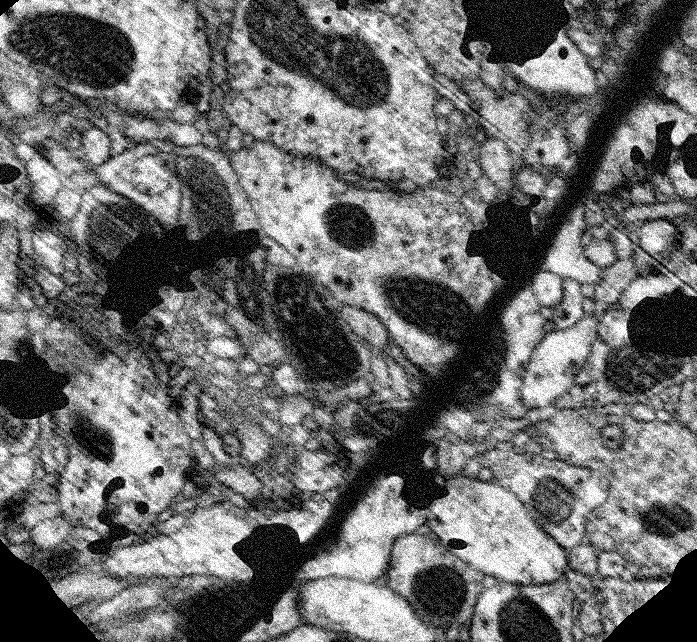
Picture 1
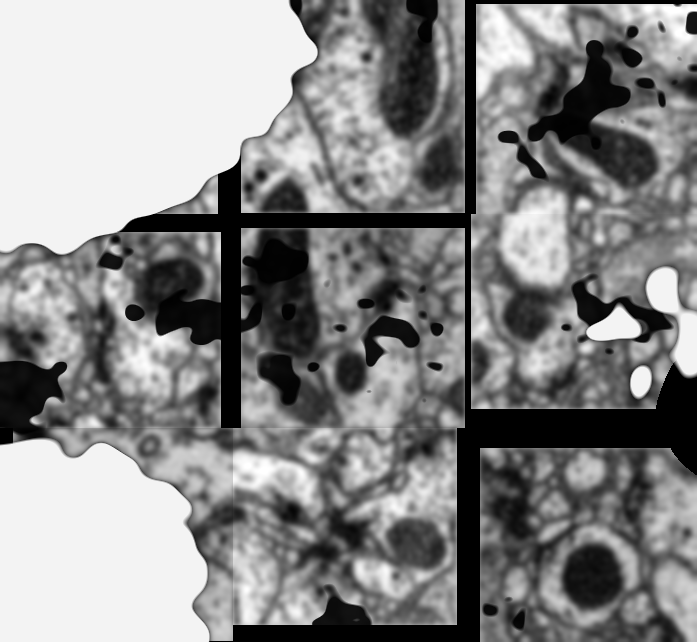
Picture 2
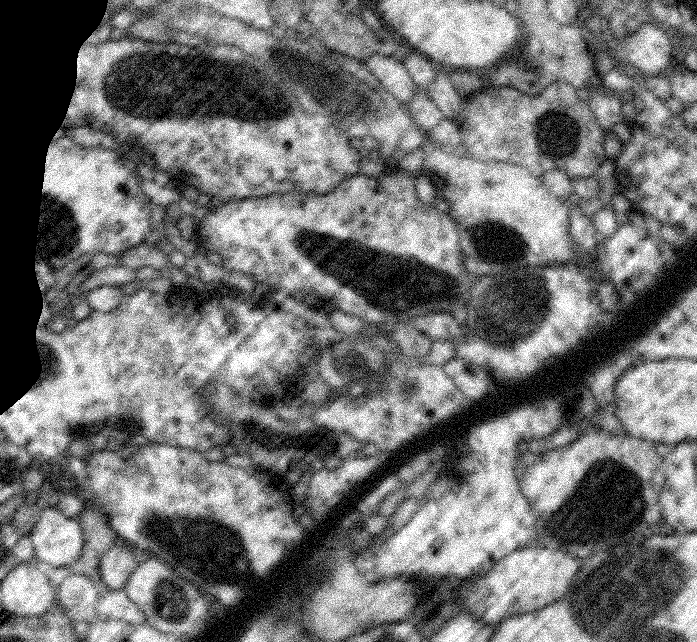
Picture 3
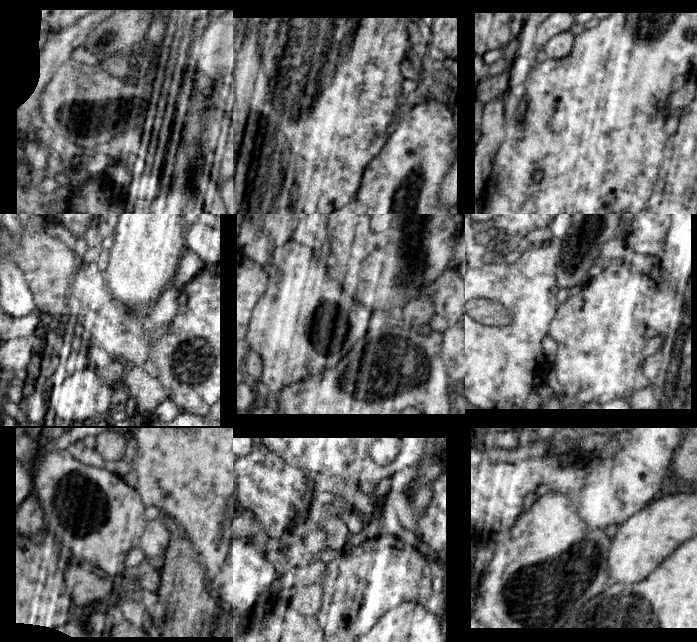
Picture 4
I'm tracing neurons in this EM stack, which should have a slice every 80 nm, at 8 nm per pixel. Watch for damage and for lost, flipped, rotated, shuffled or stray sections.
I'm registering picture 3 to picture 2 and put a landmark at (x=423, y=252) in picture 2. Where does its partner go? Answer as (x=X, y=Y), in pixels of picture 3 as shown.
(x=400, y=126)

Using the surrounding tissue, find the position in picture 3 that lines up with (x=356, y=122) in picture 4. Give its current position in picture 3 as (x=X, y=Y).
(x=248, y=161)

